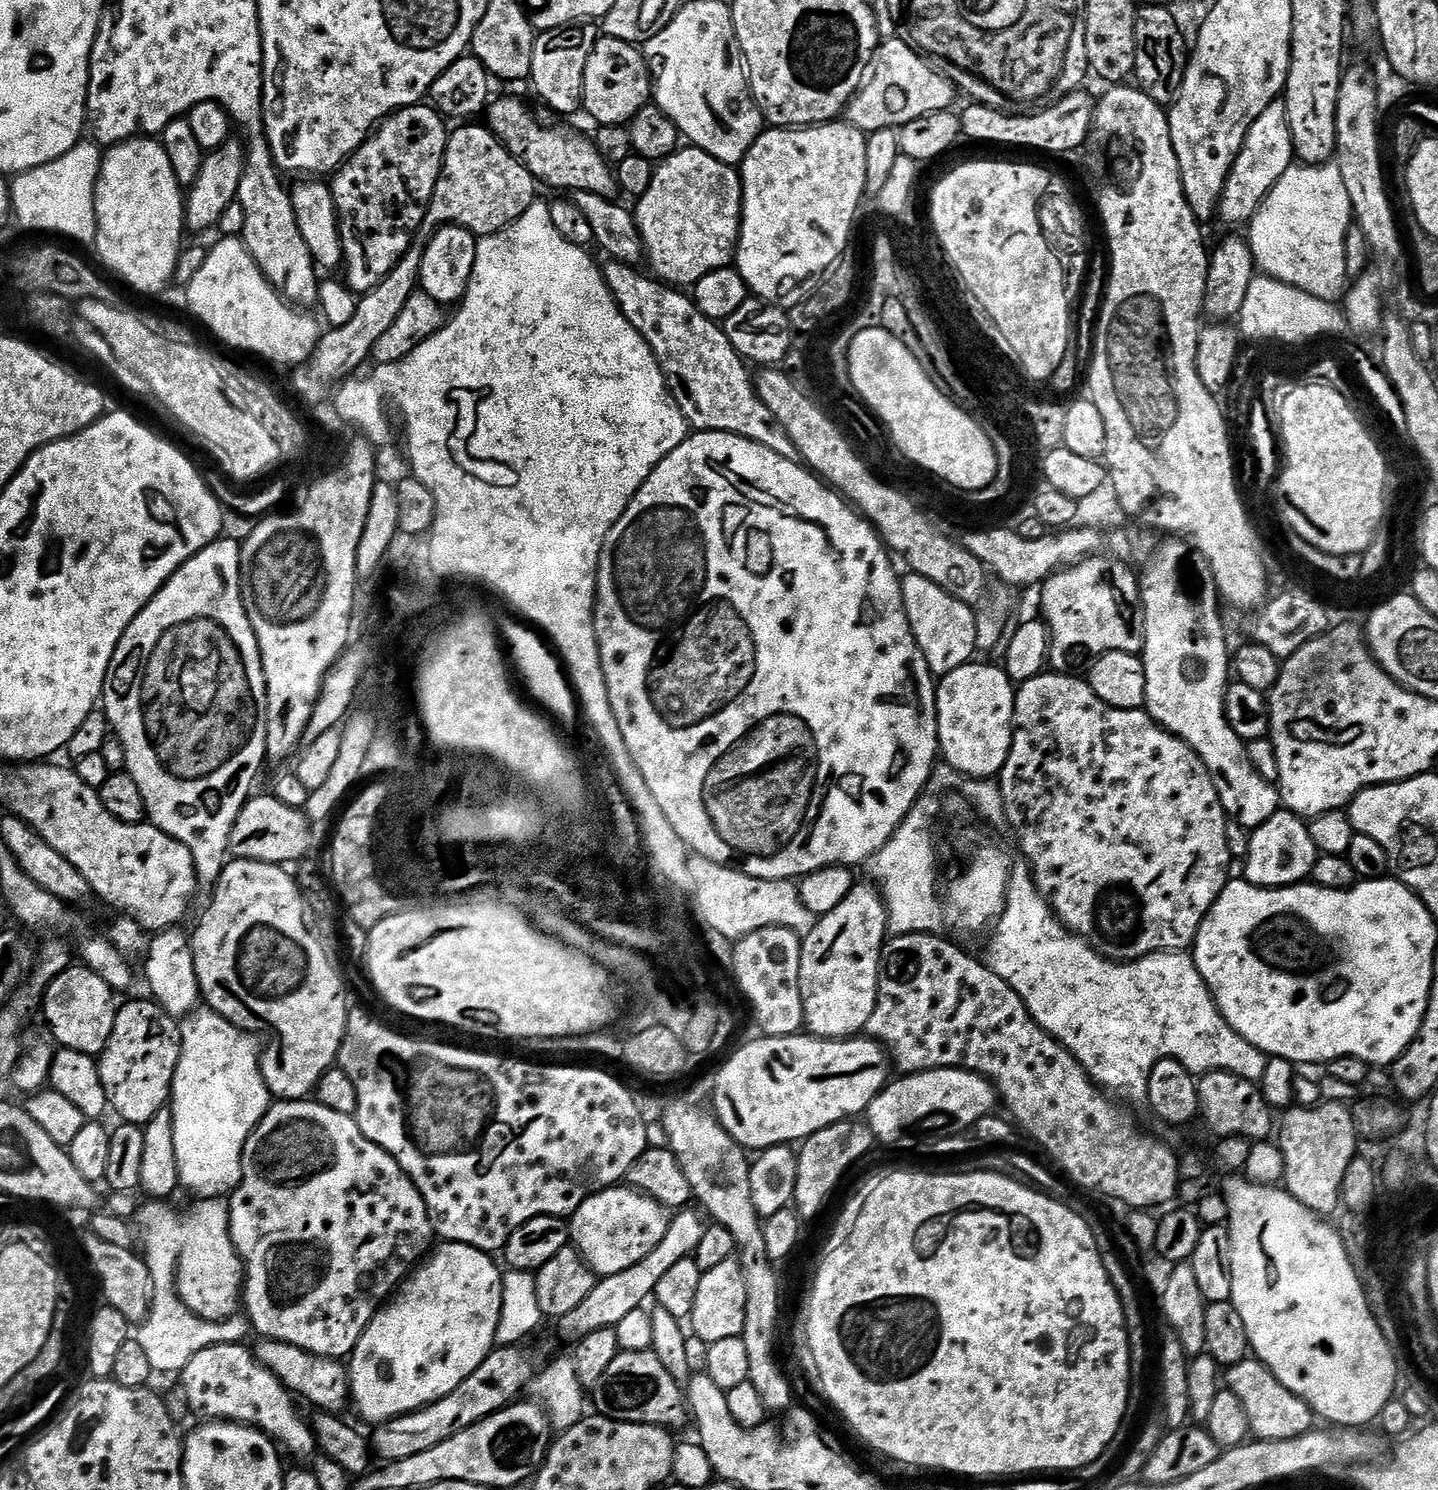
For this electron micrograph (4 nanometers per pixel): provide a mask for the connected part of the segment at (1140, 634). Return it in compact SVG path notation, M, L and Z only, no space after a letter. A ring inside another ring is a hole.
M1097 554L1088 557L1083 560L1081 564L1074 564L1071 568L1061 568L1059 572L1055 572L1053 576L1049 576L1044 581L1040 592L1040 608L1042 613L1042 619L1048 626L1048 636L1052 640L1052 645L1048 651L1048 663L1051 671L1063 672L1065 674L1076 674L1081 670L1079 668L1087 669L1091 665L1093 660L1097 660L1099 656L1104 656L1108 652L1134 652L1137 654L1143 653L1144 650L1144 609L1140 606L1140 582L1137 573L1131 572L1126 565L1123 564L1123 559L1113 558L1111 555L1104 556L1105 554Z

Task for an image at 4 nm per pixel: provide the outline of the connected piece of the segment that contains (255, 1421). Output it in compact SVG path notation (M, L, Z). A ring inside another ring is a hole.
M208 1342L205 1348L193 1351L186 1366L179 1369L178 1388L188 1403L189 1413L193 1417L201 1416L199 1419L204 1422L226 1420L259 1428L271 1440L277 1441L285 1453L311 1457L317 1451L316 1436L311 1423L300 1417L293 1393L259 1364L251 1347L216 1343L220 1342Z

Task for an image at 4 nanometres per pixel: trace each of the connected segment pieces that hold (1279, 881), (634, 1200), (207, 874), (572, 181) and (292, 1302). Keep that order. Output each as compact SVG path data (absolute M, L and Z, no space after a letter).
M1281 810L1251 833L1242 876L1258 888L1288 888L1291 884L1307 881L1311 877L1317 855L1307 823L1290 811Z
M617 1186L587 1196L570 1217L570 1240L581 1259L597 1277L622 1274L634 1262L642 1262L666 1236L669 1209L631 1186Z
M221 538L208 544L196 556L191 558L174 573L160 588L159 594L140 611L138 618L130 622L118 650L108 667L108 677L104 683L102 711L108 717L111 731L122 742L126 750L126 771L138 782L142 790L142 802L146 802L148 820L155 828L160 828L170 838L182 842L194 858L196 878L201 885L215 885L229 859L228 843L230 830L243 810L245 802L253 795L256 775L260 767L266 764L268 747L266 746L266 722L268 721L268 699L266 698L266 678L260 657L258 638L250 626L250 618L244 609L244 599L240 593L240 544L237 541Z
M512 96L493 99L486 109L487 116L486 127L543 187L545 184L548 188L561 188L564 194L589 192L609 198L617 195L618 185L613 165L604 161L589 137L587 140L582 133L572 128L547 128L539 124L535 114Z
M312 1098L273 1103L268 1113L252 1129L240 1159L240 1183L230 1192L228 1234L244 1268L242 1308L243 1311L244 1308L248 1311L248 1320L257 1332L257 1337L284 1342L315 1356L333 1358L351 1357L368 1323L376 1317L385 1301L397 1291L398 1285L409 1275L408 1264L415 1265L423 1261L426 1253L433 1247L432 1240L434 1241L426 1202L411 1178L400 1169L396 1159L362 1134L362 1130L356 1125L355 1115L338 1114L338 1110L330 1110Z

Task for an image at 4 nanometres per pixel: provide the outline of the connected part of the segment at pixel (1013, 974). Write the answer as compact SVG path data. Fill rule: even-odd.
M1020 862L1020 865L1011 869L1008 878L1008 894L1006 897L1006 907L1000 915L1000 919L994 925L996 933L992 936L992 941L988 944L988 957L986 963L1002 982L1006 982L1022 998L1022 1002L1028 1007L1028 1012L1042 1026L1042 1030L1049 1032L1058 1043L1069 1052L1077 1062L1083 1066L1086 1074L1096 1083L1096 1087L1105 1093L1111 1094L1117 1101L1127 1102L1129 1105L1143 1105L1148 1098L1148 1079L1150 1070L1160 1060L1176 1060L1186 1070L1193 1074L1203 1074L1205 1072L1229 1072L1235 1076L1241 1076L1253 1082L1259 1082L1263 1078L1263 1071L1269 1061L1269 1057L1260 1052L1246 1038L1242 1038L1230 1025L1224 1021L1224 1016L1220 1012L1220 1007L1216 1004L1216 999L1212 997L1212 992L1206 986L1202 974L1198 974L1198 966L1193 962L1191 955L1187 951L1179 952L1155 952L1149 956L1143 956L1137 960L1127 962L1117 962L1107 960L1084 941L1081 936L1075 936L1065 928L1064 923L1058 919L1053 912L1048 901L1045 900L1038 889L1036 883L1032 881L1032 870L1027 863Z

